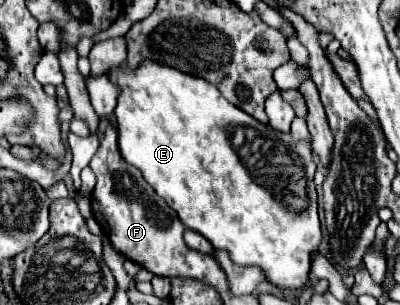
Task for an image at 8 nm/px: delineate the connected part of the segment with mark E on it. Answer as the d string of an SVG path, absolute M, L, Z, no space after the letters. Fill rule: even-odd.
M141 61L137 69L121 63L111 67L107 77L119 87L115 117L121 157L143 173L145 181L169 203L181 223L209 239L215 249L229 251L235 263L261 267L267 281L283 289L305 285L311 267L309 257L321 241L313 185L315 161L309 145L297 145L289 133L277 133L269 125L247 117L213 83L179 69L155 61Z

